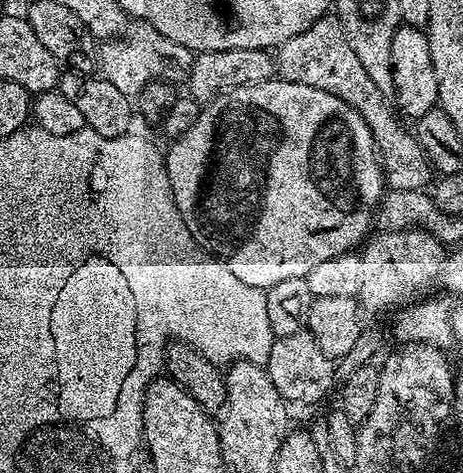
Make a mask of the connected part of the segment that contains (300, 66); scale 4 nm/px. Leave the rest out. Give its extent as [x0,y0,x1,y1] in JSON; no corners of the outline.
[273,17,432,190]

